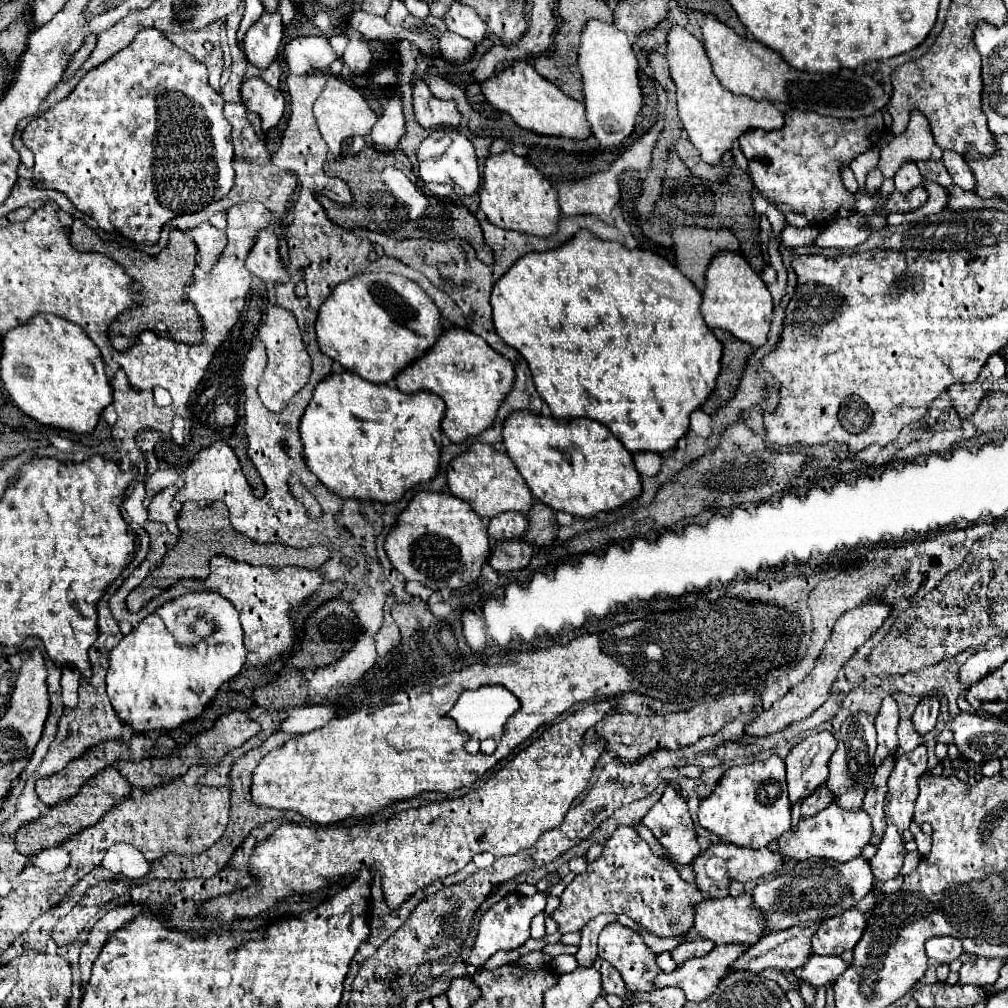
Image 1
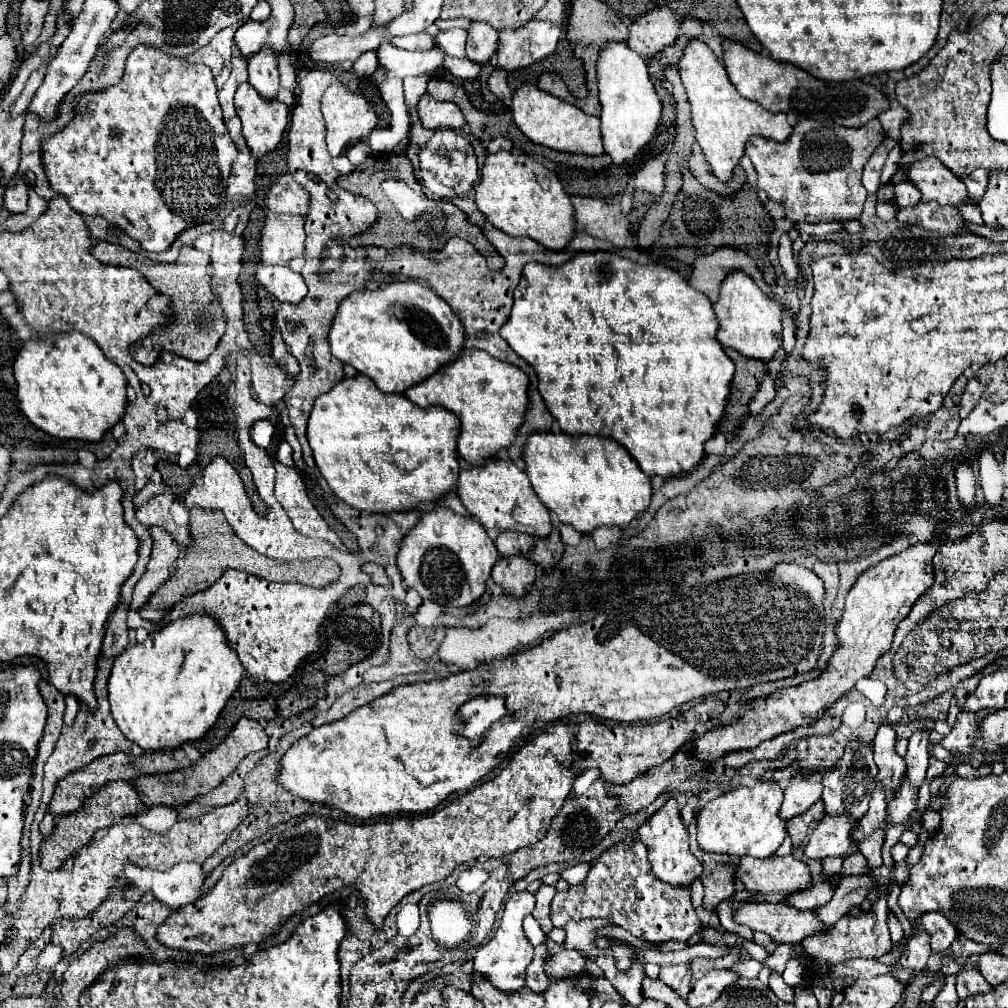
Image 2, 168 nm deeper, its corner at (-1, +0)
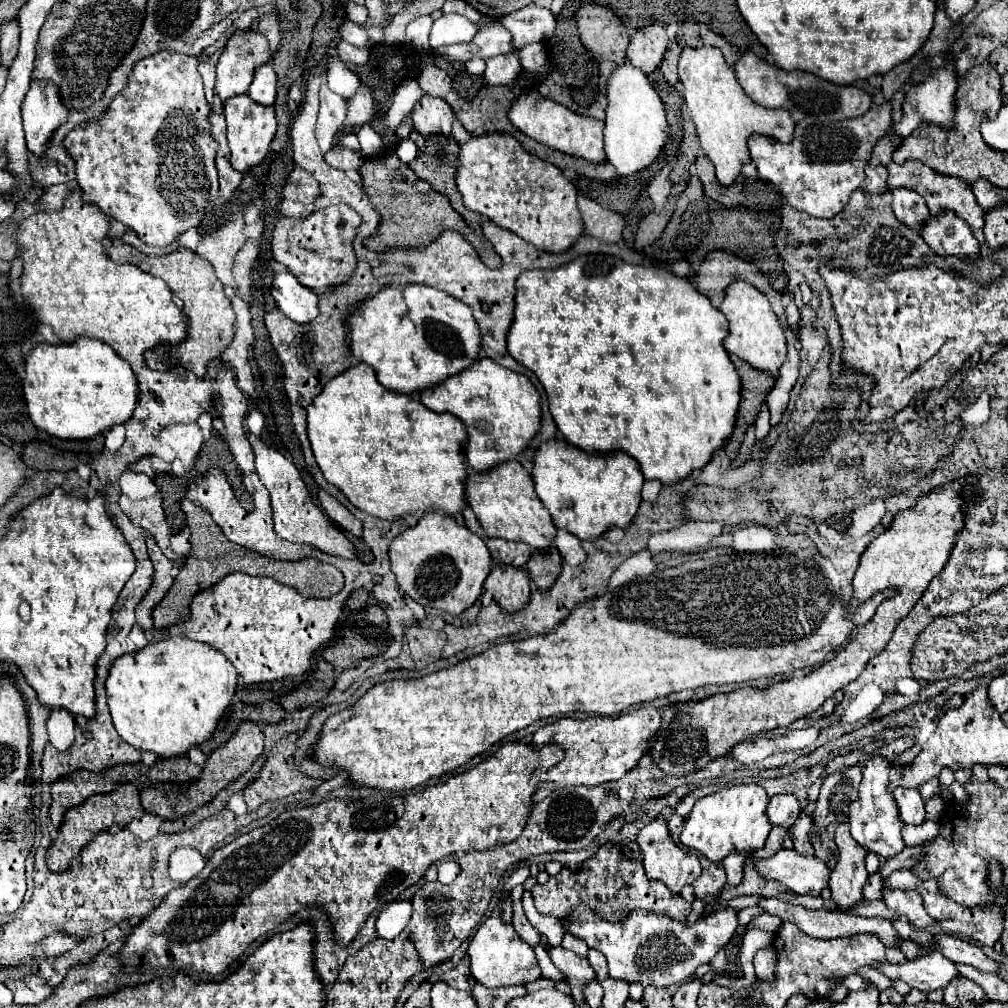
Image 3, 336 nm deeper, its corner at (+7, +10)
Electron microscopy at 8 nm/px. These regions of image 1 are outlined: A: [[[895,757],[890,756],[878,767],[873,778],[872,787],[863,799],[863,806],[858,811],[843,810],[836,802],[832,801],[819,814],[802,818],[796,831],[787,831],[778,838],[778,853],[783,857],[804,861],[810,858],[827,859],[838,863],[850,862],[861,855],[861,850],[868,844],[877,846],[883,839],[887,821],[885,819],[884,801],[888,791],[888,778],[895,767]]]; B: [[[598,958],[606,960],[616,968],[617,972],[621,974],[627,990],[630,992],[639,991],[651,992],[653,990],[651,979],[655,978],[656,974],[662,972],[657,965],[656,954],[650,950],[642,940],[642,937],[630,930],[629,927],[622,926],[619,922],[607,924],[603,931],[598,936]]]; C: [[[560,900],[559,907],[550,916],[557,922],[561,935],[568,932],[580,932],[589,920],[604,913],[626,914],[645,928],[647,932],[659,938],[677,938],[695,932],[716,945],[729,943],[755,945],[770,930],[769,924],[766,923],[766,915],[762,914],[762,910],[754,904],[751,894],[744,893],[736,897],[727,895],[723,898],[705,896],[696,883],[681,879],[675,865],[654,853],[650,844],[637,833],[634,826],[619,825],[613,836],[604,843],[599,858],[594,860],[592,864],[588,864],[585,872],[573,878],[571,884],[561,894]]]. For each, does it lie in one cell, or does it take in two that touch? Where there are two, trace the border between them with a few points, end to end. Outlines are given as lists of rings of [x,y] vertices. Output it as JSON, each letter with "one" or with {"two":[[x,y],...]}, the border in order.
{"A":{"two":[[862,808],[871,823],[869,843]]},"B":"one","C":{"two":[[705,896],[693,908],[693,931]]}}

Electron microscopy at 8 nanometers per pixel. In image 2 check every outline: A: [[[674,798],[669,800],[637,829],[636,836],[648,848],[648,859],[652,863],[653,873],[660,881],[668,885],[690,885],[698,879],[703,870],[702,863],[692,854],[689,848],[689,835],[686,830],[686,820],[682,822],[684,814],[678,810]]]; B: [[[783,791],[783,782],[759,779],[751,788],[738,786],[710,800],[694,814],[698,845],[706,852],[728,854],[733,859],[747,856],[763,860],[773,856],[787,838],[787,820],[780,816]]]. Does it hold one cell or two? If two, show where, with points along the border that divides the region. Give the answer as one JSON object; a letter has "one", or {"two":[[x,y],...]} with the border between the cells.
{"A":"one","B":"one"}

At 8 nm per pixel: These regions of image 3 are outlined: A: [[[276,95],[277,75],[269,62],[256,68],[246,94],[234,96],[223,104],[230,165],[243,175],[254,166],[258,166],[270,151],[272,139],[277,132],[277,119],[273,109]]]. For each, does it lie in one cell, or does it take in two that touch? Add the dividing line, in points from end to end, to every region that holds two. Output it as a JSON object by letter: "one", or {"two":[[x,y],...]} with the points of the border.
{"A":{"two":[[247,92],[247,95],[255,103],[272,107]]}}

